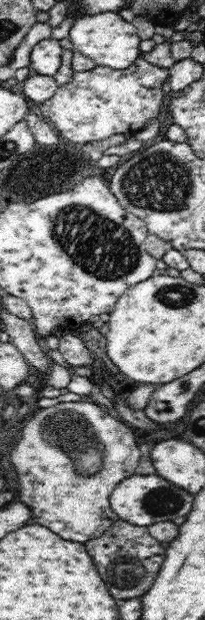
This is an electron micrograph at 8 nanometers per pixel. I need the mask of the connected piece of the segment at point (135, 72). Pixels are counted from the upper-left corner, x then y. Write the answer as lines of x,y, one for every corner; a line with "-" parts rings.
140,56
126,69
112,69
106,66
96,66
90,71
73,73
70,83
59,86
56,93
48,100
37,104
42,117
51,122
62,137
72,143
86,143
88,141
108,140
111,135
133,135
144,127
146,121
158,117
164,108
167,95
162,90
162,82
169,81
169,70
156,67

